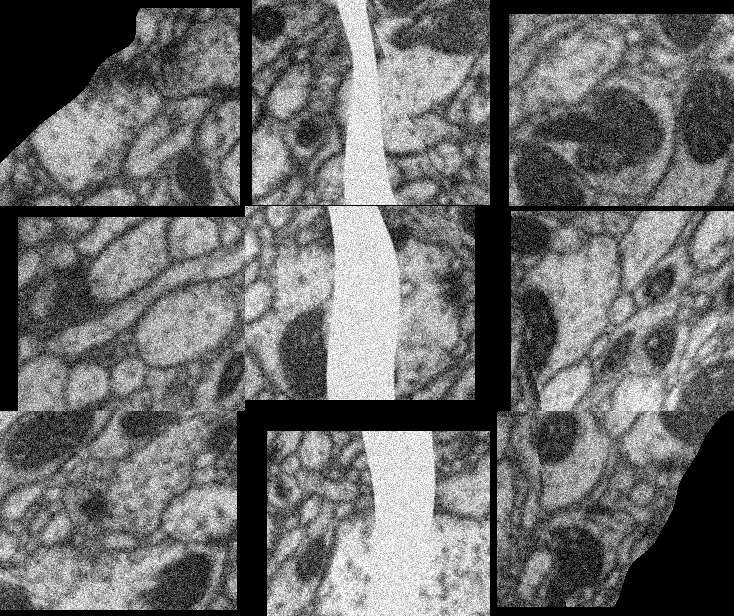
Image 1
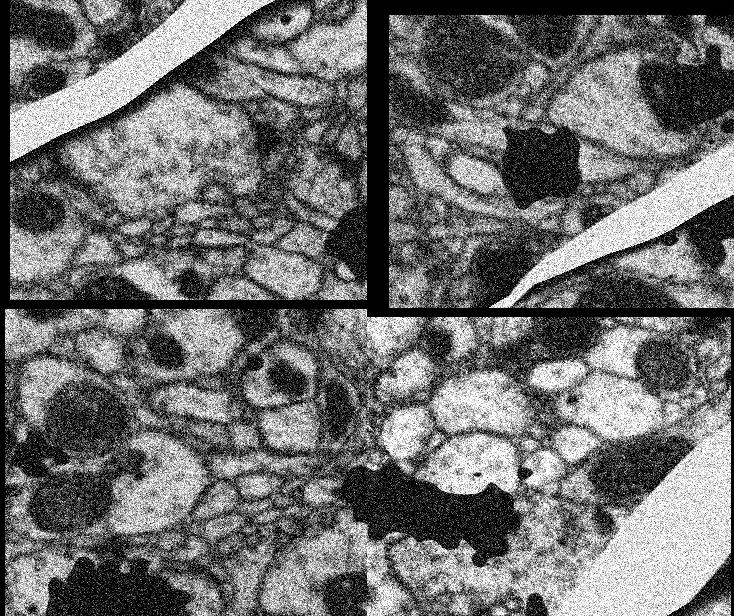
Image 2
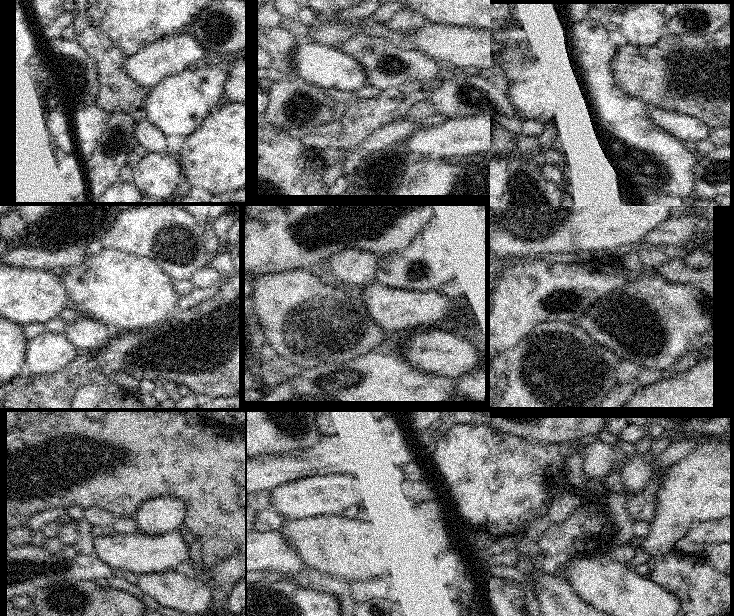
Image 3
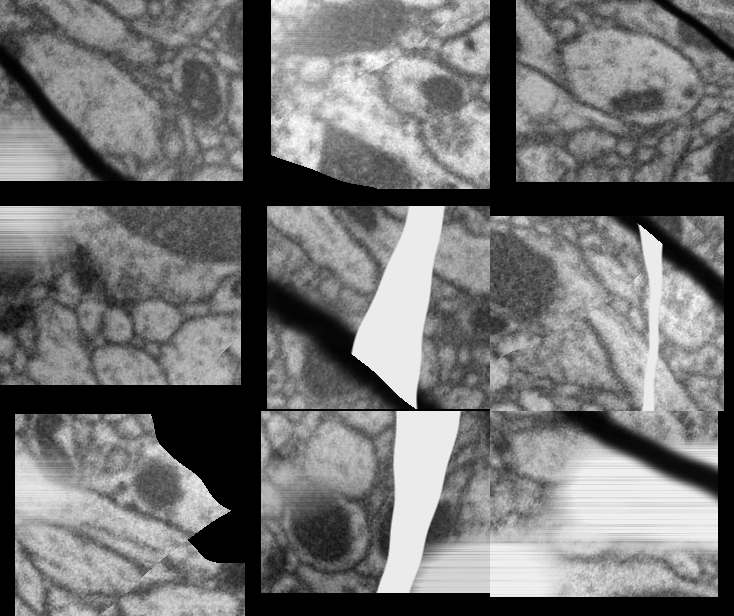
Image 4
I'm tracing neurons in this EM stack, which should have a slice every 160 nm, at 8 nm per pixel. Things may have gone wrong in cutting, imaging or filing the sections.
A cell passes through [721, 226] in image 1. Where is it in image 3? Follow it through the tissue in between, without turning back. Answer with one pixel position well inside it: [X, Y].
[324, 68]

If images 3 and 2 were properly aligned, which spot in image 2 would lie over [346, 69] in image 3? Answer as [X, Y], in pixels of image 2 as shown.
[466, 171]

